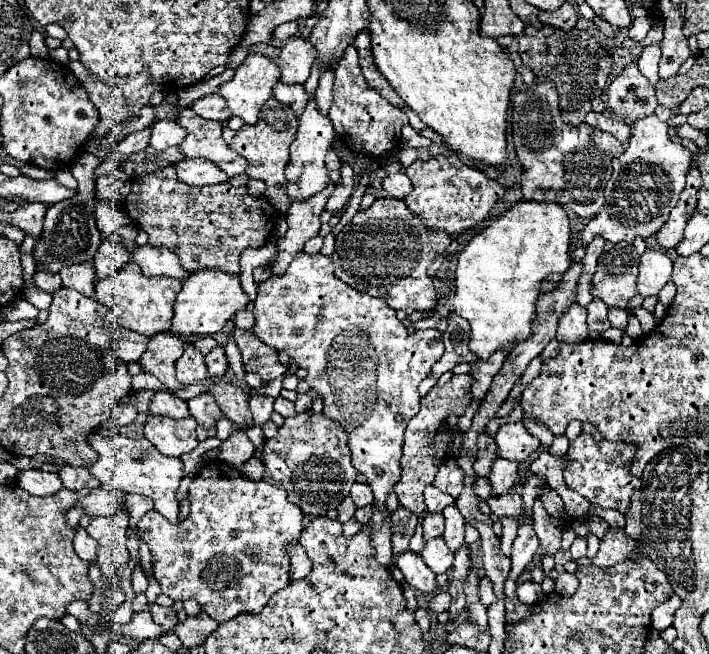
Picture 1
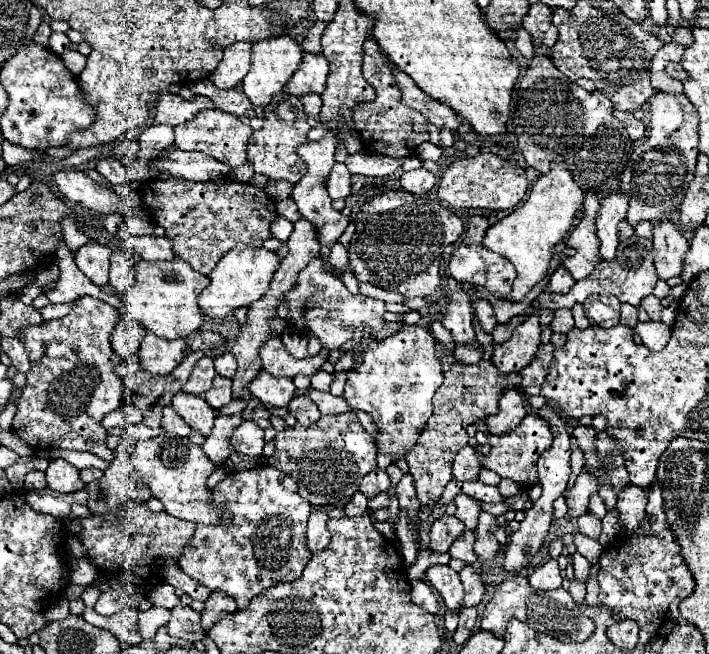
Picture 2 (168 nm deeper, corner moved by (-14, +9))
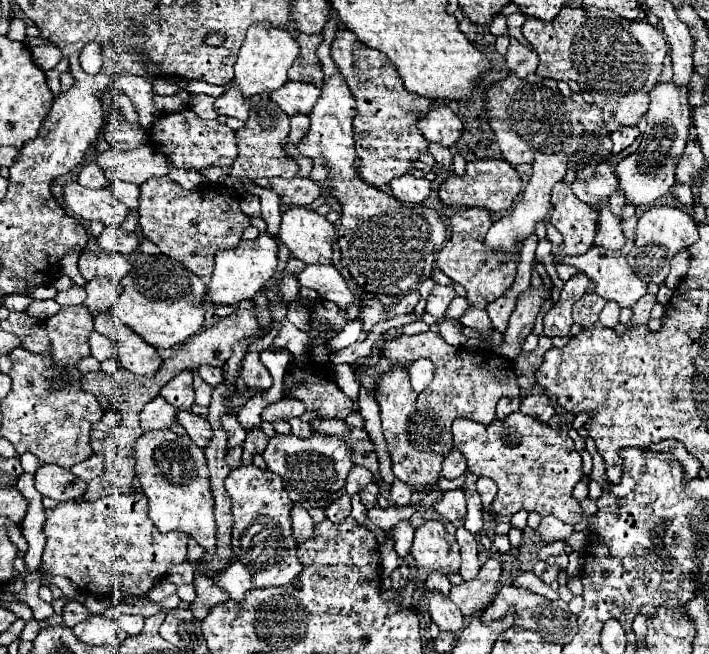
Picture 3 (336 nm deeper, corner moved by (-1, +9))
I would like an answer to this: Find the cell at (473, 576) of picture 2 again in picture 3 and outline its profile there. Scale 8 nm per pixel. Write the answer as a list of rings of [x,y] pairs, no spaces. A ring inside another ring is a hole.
[[[487,560],[479,576],[471,582],[463,582],[461,586],[453,586],[449,598],[463,612],[463,616],[483,612],[487,606],[491,606],[491,600],[497,594],[499,578],[501,578],[501,562]]]

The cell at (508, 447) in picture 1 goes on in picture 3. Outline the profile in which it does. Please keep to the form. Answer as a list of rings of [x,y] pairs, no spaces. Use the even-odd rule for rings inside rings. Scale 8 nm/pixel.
[[[521,410],[503,420],[493,420],[483,426],[465,418],[453,424],[455,448],[459,448],[469,464],[469,470],[477,476],[493,478],[499,486],[489,514],[513,516],[519,510],[537,512],[541,516],[557,516],[567,524],[577,524],[583,518],[581,502],[573,498],[573,488],[581,482],[581,456],[575,450],[573,440],[565,430],[553,430],[541,420],[533,420]]]

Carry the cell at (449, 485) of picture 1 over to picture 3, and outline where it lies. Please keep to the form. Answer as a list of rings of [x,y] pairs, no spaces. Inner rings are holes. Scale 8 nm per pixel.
[[[453,448],[449,456],[443,460],[443,476],[453,480],[457,476],[463,476],[465,472],[467,472],[467,460],[457,448]]]

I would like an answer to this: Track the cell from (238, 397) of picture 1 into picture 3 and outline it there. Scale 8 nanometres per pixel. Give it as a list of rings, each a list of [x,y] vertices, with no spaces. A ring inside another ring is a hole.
[[[259,428],[249,430],[247,438],[245,438],[245,444],[243,444],[243,458],[241,458],[241,462],[245,466],[253,464],[253,456],[255,454],[263,454],[263,450],[267,448],[267,440],[269,438],[263,434],[263,430],[259,430]]]

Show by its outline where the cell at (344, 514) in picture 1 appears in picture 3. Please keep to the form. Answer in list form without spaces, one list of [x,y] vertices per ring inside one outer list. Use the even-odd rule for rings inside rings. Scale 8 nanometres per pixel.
[[[343,494],[341,498],[337,498],[327,510],[325,510],[327,518],[335,524],[341,524],[349,514],[351,514],[351,500],[347,494]]]

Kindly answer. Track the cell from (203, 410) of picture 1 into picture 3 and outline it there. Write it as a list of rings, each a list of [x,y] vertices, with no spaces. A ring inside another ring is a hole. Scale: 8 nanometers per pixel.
[[[197,372],[193,374],[193,390],[195,390],[195,404],[199,404],[199,406],[209,406],[213,386],[209,386]]]

